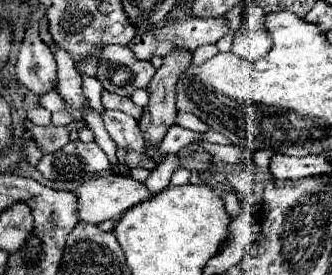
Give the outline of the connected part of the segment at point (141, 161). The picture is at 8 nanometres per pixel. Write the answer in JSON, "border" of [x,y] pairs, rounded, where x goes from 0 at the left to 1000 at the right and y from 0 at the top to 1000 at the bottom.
{"border":[[[386,549],[386,571],[380,571],[380,593],[386,607],[434,607],[434,615],[470,615],[470,593],[452,585],[434,556],[410,556],[410,549]]]}

